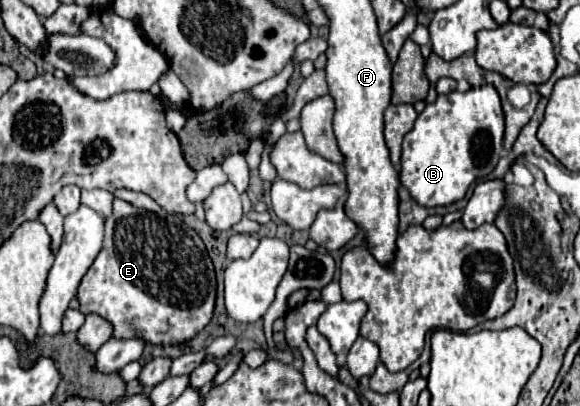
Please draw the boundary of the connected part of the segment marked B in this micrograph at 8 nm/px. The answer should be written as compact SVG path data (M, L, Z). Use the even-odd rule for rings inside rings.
M491 84L471 88L467 92L453 90L449 94L439 94L433 104L427 104L419 114L413 130L403 140L405 164L401 164L401 184L421 206L447 206L461 200L475 180L481 180L493 172L503 148L505 118L499 92Z

